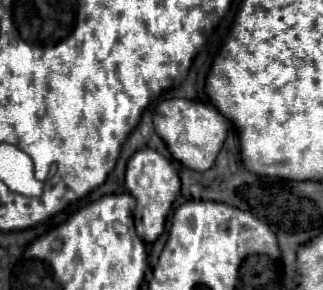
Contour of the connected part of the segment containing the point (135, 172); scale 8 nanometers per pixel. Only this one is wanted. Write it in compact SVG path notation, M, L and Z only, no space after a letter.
M142 148L134 152L126 164L126 190L136 198L134 222L137 235L145 243L152 244L165 231L166 220L180 192L180 178L168 158L152 148Z

